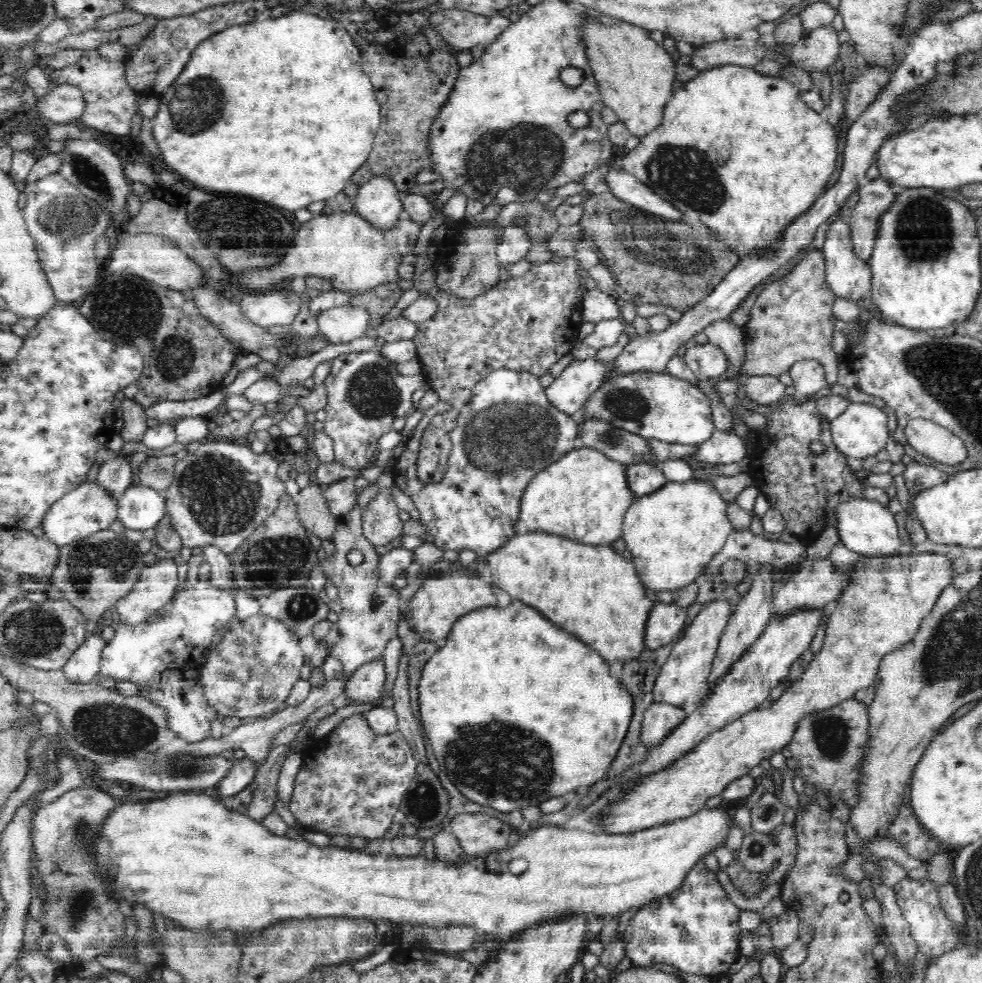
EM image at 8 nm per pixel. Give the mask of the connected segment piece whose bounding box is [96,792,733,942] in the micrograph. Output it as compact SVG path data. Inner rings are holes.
M172 792L168 798L148 802L146 806L124 804L114 809L103 825L102 838L96 842L96 858L108 872L112 872L112 886L114 892L118 892L116 900L124 896L130 904L144 904L152 912L168 916L174 920L174 926L188 933L215 935L226 931L226 928L232 932L255 933L268 929L277 921L342 916L390 920L394 926L418 924L436 930L444 926L474 928L486 940L506 942L516 932L544 922L544 914L586 910L588 918L590 914L618 918L630 908L656 902L678 890L685 875L707 855L713 854L724 840L728 840L732 821L727 809L704 808L683 821L622 835L540 826L536 830L525 830L526 836L502 852L492 850L484 856L469 856L464 864L451 864L441 862L437 857L428 860L422 854L412 858L372 856L330 844L318 847L292 833L277 836L261 822L229 810L221 801L206 794ZM516 858L528 862L528 869L522 874L510 874L508 869L508 864Z

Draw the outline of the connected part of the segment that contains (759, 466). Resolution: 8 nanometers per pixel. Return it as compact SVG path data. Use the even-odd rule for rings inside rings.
M784 395L784 403L778 405L776 410L768 414L765 427L759 427L757 432L757 444L750 455L747 473L752 478L753 484L760 488L760 492L766 495L769 506L775 508L785 520L788 532L792 533L799 542L807 546L812 540L816 540L826 526L826 498L838 492L846 492L848 496L862 498L862 475L858 471L848 469L848 457L839 452L839 448L833 442L831 435L831 421L821 416L816 409L817 400L810 395ZM814 440L819 440L826 447L821 455L814 455L809 446Z

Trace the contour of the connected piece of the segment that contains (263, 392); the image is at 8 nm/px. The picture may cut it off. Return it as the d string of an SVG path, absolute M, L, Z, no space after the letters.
M272 376L254 382L242 396L246 397L253 406L254 404L283 401L284 398L290 396L308 398L310 394L311 390L302 385L296 386L296 388L282 387Z

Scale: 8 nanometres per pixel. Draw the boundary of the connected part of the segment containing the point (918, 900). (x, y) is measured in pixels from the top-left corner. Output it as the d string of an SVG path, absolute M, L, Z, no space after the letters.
M900 880L893 886L897 905L900 907L904 921L908 924L912 938L918 944L920 952L928 957L939 957L944 952L956 949L958 936L954 923L946 918L940 906L938 888L930 880Z

